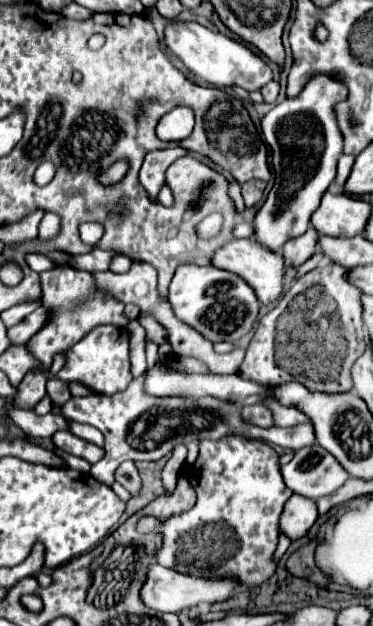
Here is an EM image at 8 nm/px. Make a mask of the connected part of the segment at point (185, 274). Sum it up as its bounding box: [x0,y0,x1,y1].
[167,265,259,343]

